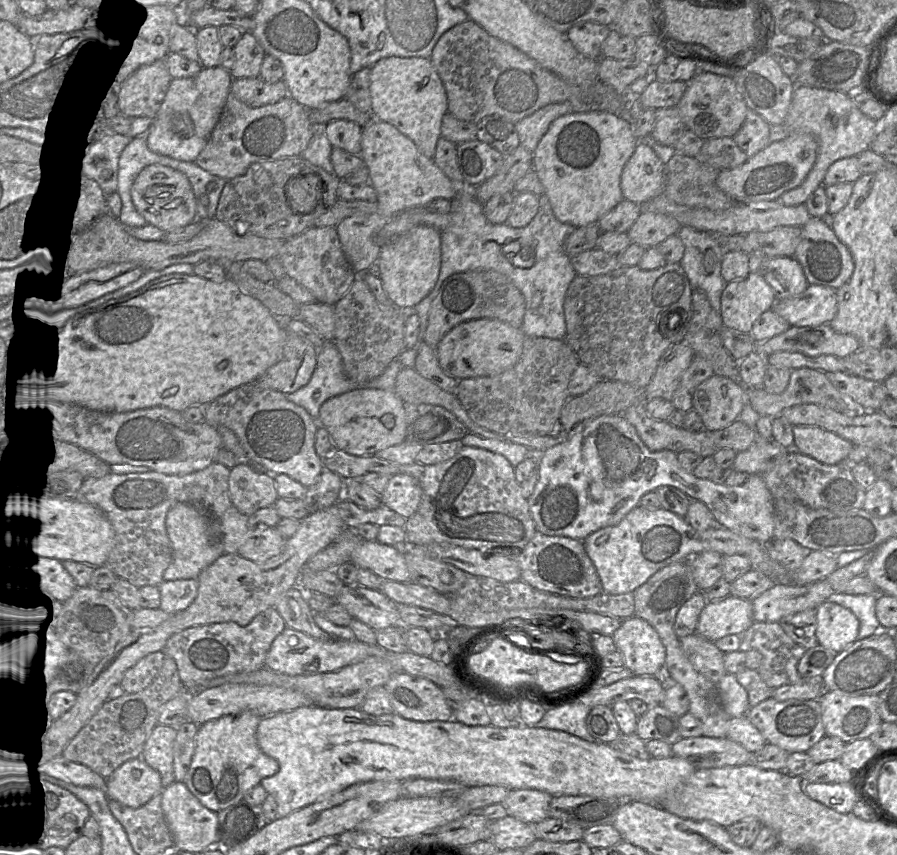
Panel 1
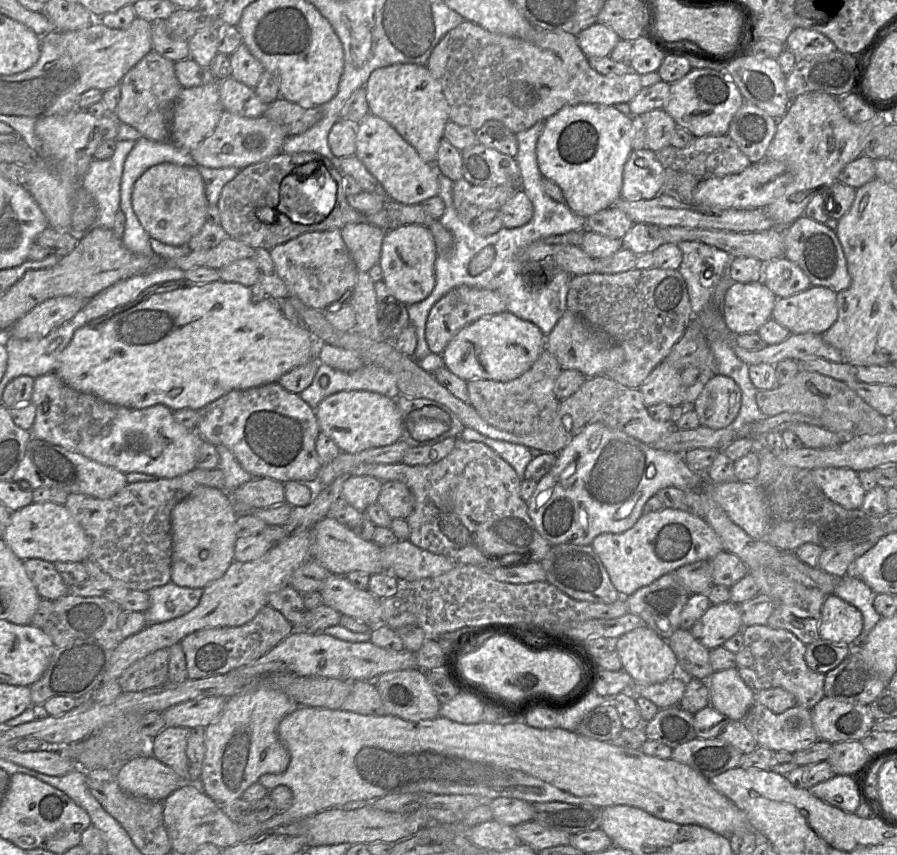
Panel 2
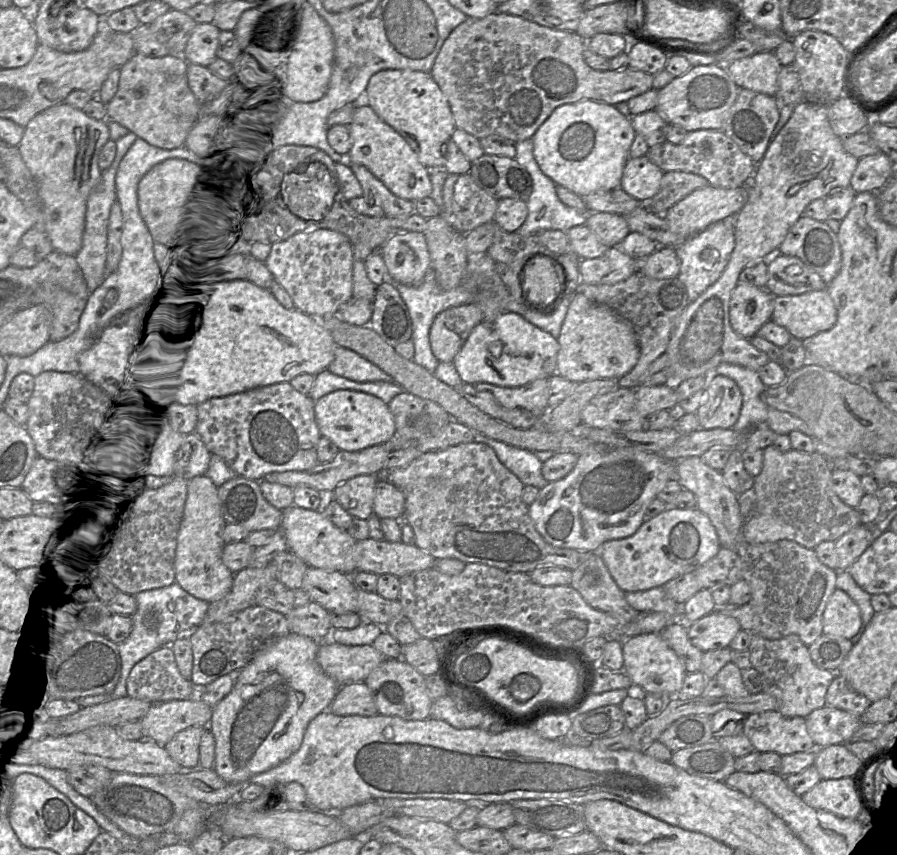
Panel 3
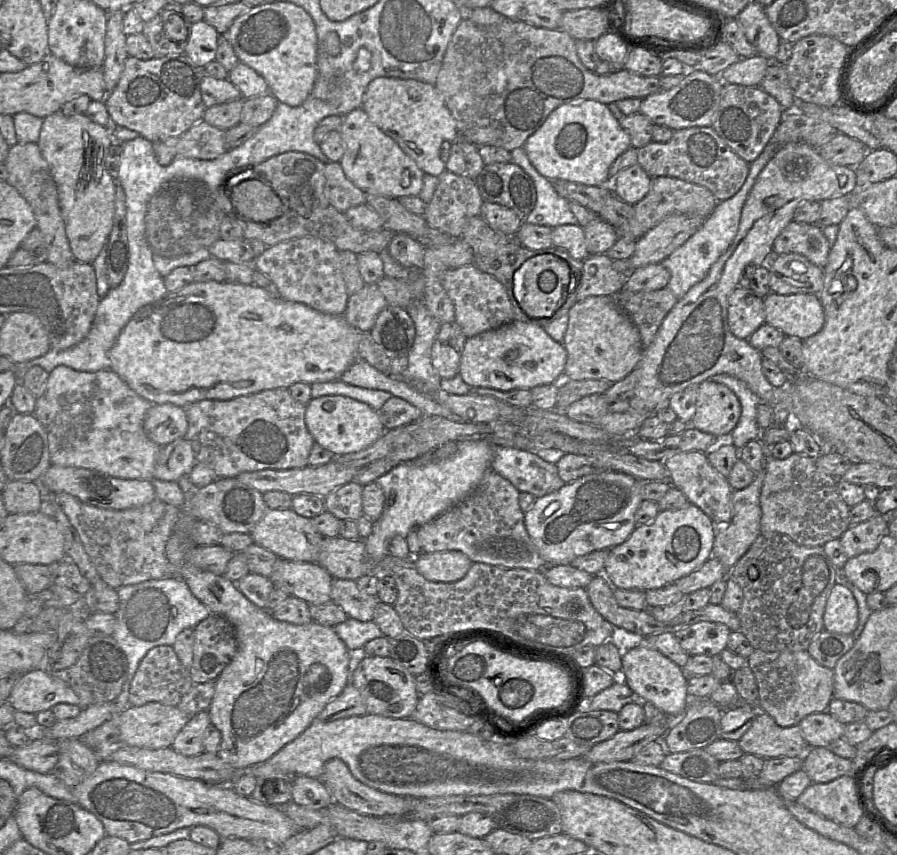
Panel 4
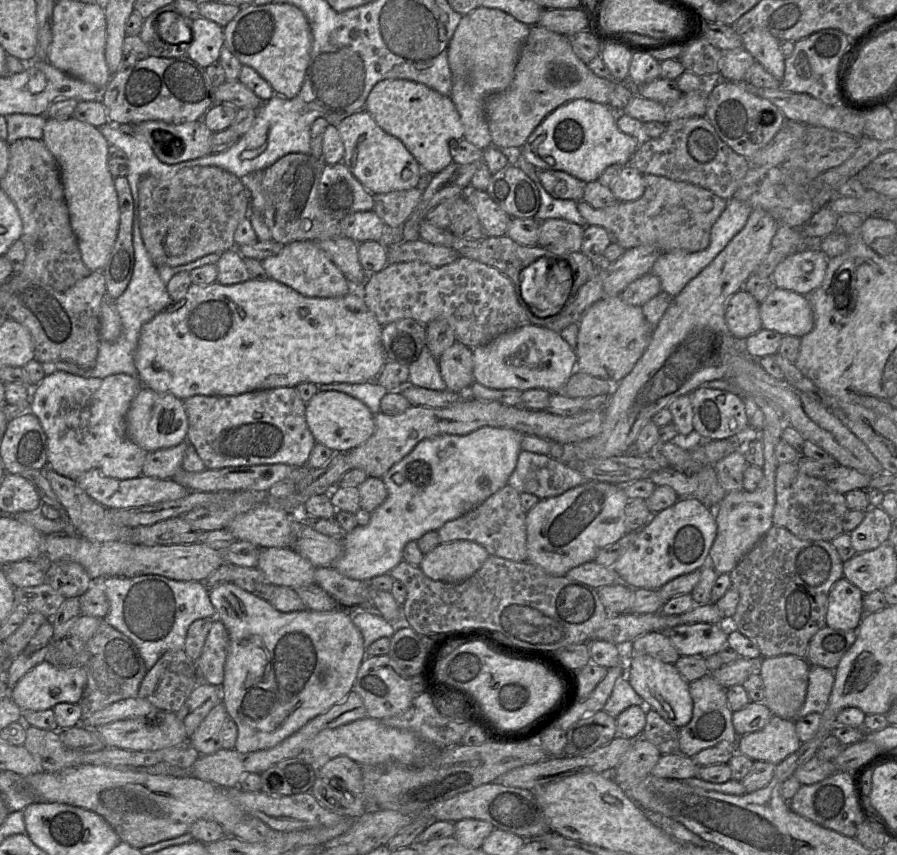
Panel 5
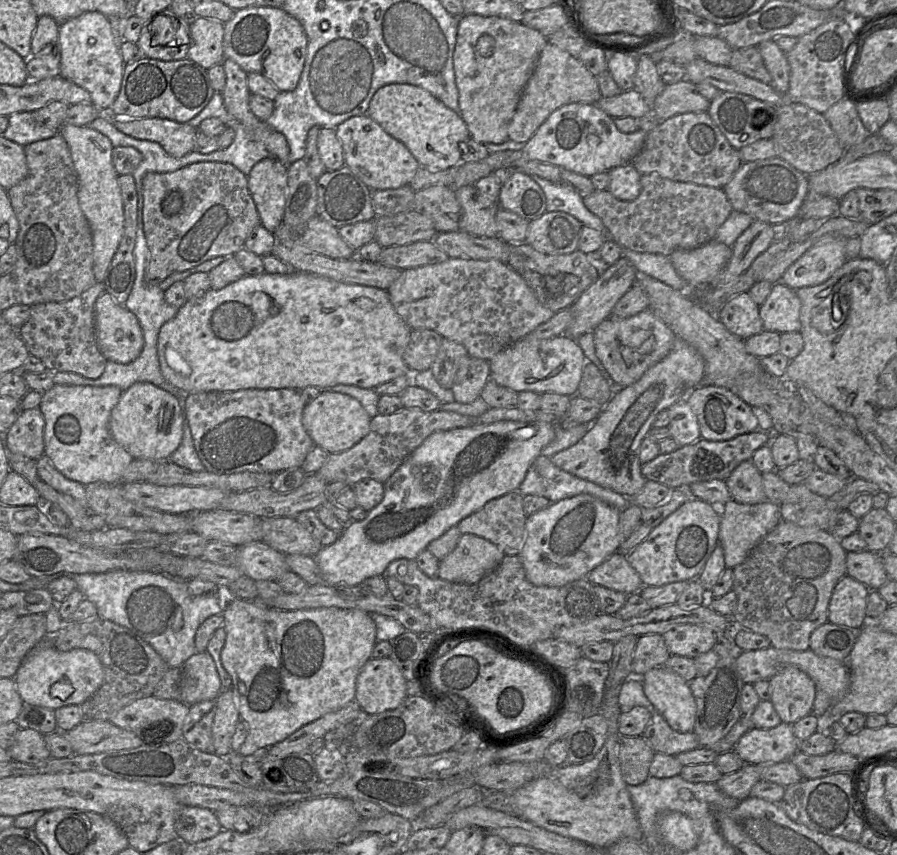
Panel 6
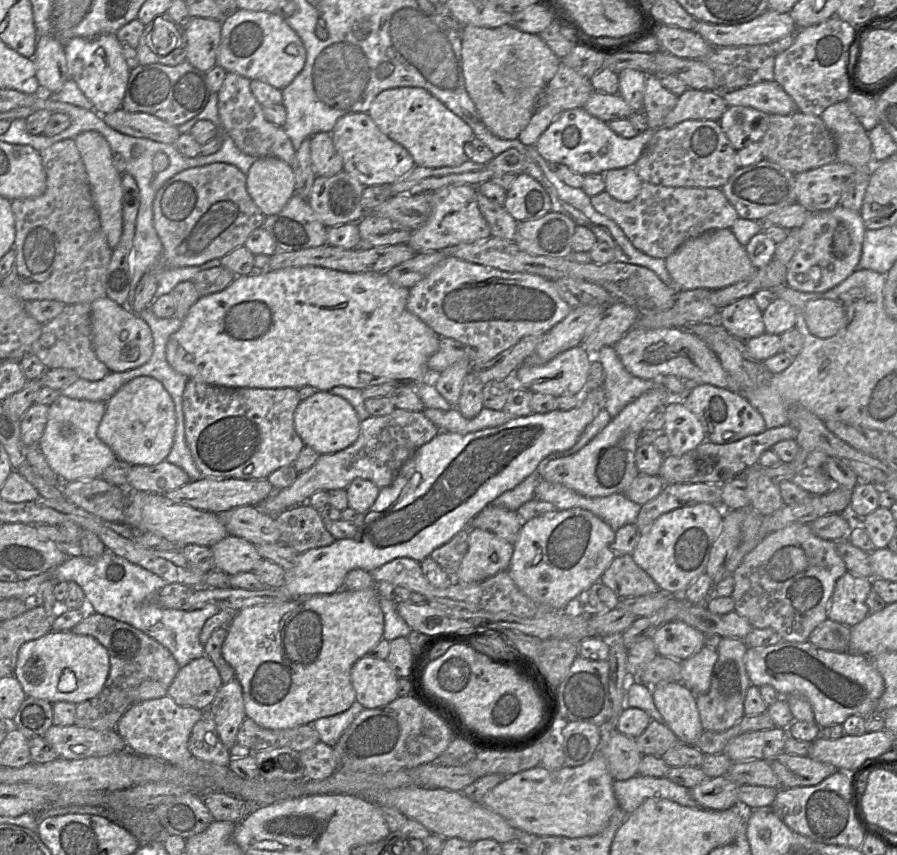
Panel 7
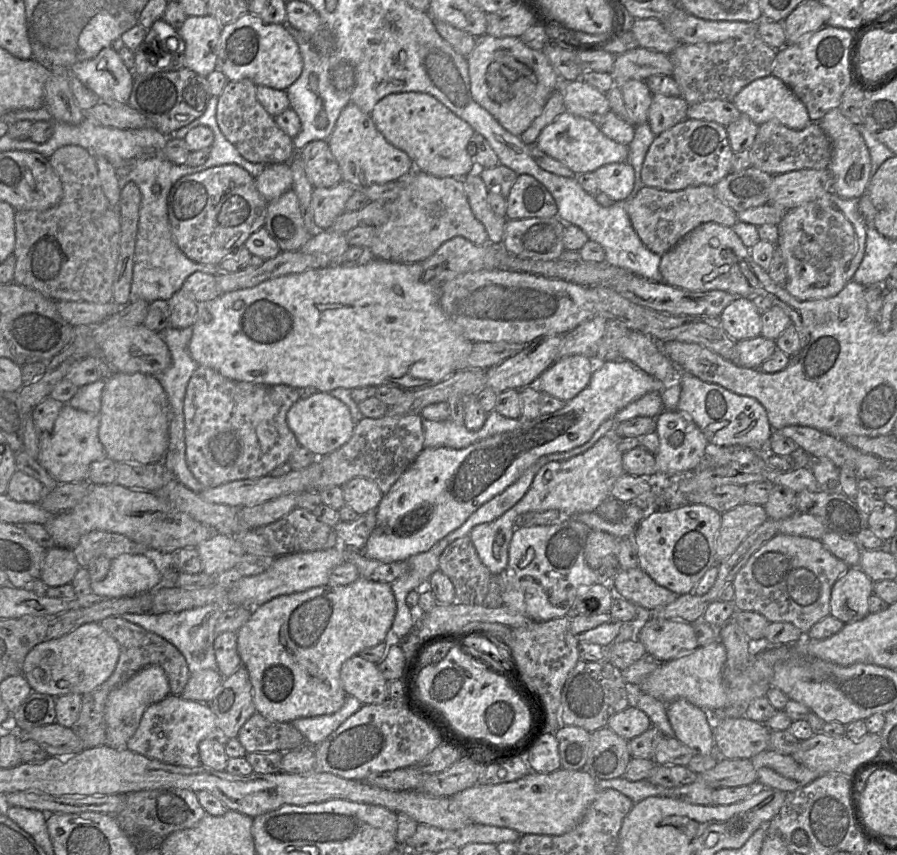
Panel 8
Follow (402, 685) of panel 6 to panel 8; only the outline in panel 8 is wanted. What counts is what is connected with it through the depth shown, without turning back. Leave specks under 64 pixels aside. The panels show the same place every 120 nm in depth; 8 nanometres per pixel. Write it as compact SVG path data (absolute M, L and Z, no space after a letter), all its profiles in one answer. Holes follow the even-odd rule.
M359 655L343 663L340 679L346 695L357 698L363 705L379 704L389 697L388 681L380 672L377 664Z

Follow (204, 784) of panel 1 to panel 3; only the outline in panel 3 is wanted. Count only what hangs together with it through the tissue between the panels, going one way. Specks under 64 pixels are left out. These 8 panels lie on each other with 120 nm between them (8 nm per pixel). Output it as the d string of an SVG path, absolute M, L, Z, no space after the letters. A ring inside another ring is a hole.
M294 633L270 641L240 670L231 692L213 707L212 718L205 728L210 729L215 739L214 770L225 781L247 781L288 759L301 746L311 720L329 709L340 685L317 662L320 643Z

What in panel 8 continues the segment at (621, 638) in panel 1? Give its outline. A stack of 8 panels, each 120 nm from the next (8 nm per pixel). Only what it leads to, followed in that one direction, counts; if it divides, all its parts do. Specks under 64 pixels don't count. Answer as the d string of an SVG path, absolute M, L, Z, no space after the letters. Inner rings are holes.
M678 699L666 704L666 713L674 738L692 749L695 754L715 753L713 719L708 711L687 700Z

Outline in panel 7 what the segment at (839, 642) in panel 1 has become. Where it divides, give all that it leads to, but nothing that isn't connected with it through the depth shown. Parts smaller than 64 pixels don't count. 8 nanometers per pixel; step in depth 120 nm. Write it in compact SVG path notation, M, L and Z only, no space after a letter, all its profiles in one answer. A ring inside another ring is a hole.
M846 572L836 584L828 608L828 618L848 627L863 621L869 614L867 598L872 579Z

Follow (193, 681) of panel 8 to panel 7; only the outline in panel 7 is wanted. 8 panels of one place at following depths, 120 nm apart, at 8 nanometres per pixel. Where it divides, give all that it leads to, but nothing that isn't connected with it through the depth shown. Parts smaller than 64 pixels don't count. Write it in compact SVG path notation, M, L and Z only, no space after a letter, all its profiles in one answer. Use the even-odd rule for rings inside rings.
M204 655L180 668L168 695L180 706L208 709L223 682L212 660Z

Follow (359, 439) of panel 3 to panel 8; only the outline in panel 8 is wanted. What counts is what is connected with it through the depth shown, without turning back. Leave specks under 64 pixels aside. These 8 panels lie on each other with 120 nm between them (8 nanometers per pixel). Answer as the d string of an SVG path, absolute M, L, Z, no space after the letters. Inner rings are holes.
M316 392L306 399L299 399L288 410L286 420L299 445L317 458L324 457L347 443L355 427L347 405L328 392Z

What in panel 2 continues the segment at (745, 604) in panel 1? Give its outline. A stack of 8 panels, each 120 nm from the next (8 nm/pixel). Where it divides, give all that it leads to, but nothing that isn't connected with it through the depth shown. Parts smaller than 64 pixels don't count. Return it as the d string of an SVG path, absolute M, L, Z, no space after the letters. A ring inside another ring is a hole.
M727 601L712 604L690 631L703 646L712 650L723 646L726 640L742 632L743 628L738 605Z

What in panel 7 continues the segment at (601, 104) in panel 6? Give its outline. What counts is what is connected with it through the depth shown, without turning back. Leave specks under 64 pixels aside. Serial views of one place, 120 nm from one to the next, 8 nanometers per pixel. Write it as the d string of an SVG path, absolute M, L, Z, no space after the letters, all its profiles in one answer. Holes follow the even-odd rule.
M594 91L583 108L592 116L609 122L616 119L628 119L633 109L619 94L607 94Z

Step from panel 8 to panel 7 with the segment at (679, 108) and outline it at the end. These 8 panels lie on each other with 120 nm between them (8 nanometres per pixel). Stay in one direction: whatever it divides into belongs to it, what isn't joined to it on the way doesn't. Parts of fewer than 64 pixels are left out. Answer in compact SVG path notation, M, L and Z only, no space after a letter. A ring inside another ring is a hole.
M646 74L643 109L650 129L662 127L664 118L675 107L678 96L664 88L655 74Z

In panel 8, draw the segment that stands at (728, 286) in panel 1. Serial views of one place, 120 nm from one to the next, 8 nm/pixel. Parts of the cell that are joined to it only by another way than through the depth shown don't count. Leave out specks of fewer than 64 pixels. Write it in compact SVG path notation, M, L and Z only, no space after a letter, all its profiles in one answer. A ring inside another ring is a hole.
M736 297L719 320L726 334L736 342L761 335L761 315L751 298Z

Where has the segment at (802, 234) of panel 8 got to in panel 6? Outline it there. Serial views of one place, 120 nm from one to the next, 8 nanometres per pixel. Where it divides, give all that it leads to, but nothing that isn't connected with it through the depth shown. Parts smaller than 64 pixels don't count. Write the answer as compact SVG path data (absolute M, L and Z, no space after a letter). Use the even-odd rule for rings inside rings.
M847 239L816 244L785 271L781 282L793 290L825 282L847 261Z

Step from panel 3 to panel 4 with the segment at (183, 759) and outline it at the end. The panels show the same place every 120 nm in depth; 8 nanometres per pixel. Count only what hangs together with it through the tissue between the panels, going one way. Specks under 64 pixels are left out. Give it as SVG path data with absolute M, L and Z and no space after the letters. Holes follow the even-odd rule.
M208 711L194 715L175 738L172 744L173 750L185 756L205 753L205 733L211 725Z

